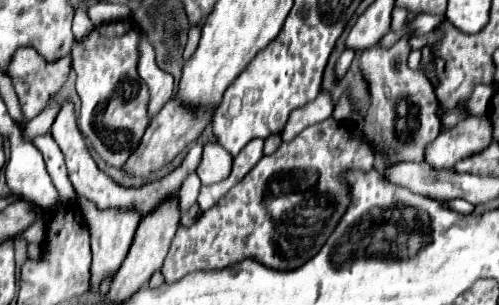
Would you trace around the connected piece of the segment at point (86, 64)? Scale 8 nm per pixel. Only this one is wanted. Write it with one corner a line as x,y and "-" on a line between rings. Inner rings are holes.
134,20
102,24
82,42
76,42
72,52
72,68
78,76
76,92
82,100
78,116
80,132
92,142
100,158
116,168
126,164
150,124
148,88
136,70
140,38
142,32

